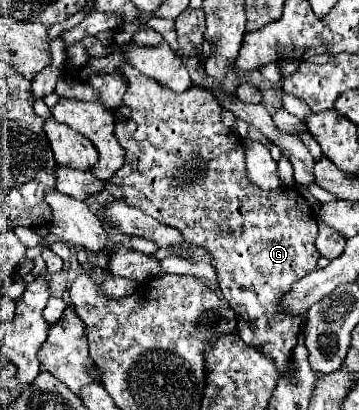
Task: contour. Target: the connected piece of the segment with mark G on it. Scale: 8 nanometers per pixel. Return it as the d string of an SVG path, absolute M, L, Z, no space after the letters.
M127 61L117 67L127 81L127 91L123 103L131 109L129 121L115 123L115 137L125 149L123 167L107 181L105 191L89 197L87 205L95 215L113 199L125 199L129 205L155 217L159 223L175 227L187 243L205 247L215 259L213 267L219 275L219 287L225 301L237 313L237 333L247 345L259 347L263 353L277 361L279 373L287 373L291 349L297 343L301 317L281 317L273 305L289 293L293 281L299 281L307 273L315 271L319 261L319 249L315 247L317 221L311 215L305 199L293 187L281 187L275 191L263 191L247 179L245 173L245 151L243 139L221 123L221 103L203 87L189 87L185 93L173 93L151 81Z

